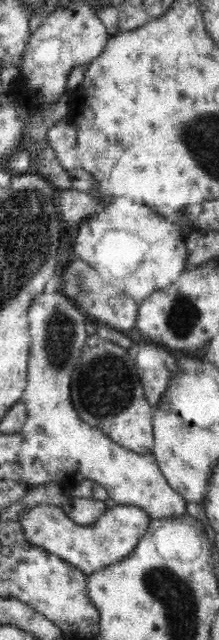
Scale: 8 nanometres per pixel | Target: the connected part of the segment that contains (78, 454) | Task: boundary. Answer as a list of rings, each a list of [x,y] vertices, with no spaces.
[[[45,291],[34,298],[30,308],[29,332],[31,334],[30,360],[28,360],[28,386],[22,401],[26,404],[28,416],[24,423],[24,444],[17,458],[16,480],[21,481],[27,488],[35,489],[44,484],[57,484],[64,491],[74,488],[80,481],[90,479],[101,484],[107,490],[107,496],[118,505],[136,506],[150,519],[164,519],[168,517],[187,516],[187,500],[178,494],[169,484],[155,456],[138,454],[132,450],[120,447],[98,428],[84,422],[73,406],[71,400],[71,380],[74,366],[82,354],[82,346],[88,338],[84,313],[81,312],[65,294],[60,291],[46,293]]]

